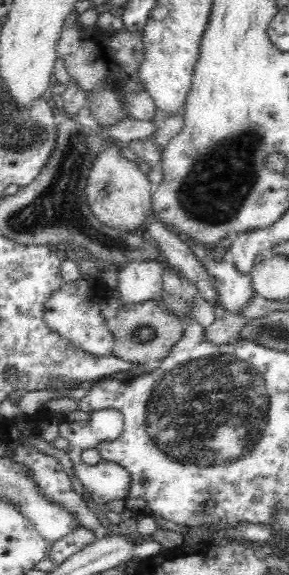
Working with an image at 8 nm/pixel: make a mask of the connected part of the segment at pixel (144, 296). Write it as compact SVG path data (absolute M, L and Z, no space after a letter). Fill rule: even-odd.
M140 261L119 268L118 284L114 290L118 292L120 308L158 299L164 284L162 282L164 269L161 263Z

